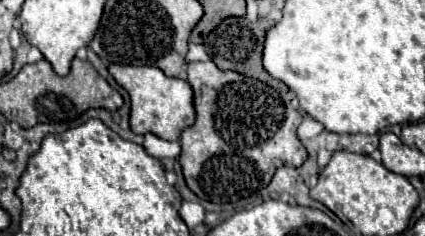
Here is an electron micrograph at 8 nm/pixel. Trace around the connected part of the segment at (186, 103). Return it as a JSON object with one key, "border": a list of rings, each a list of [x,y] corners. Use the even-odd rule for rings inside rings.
{"border":[[[111,65],[109,73],[131,97],[131,129],[133,133],[153,133],[165,141],[177,141],[185,127],[195,123],[193,89],[187,81],[167,77],[159,67],[133,67],[133,65]]]}

